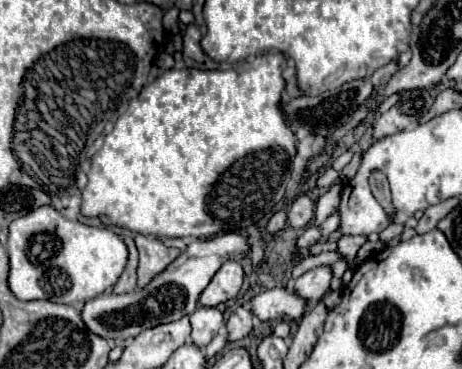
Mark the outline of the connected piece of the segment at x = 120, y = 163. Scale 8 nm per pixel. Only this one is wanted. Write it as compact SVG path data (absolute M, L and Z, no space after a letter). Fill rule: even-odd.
M265 53L257 55L251 61L241 63L237 69L229 71L201 71L201 69L169 69L161 73L153 83L145 85L141 93L129 101L127 111L115 121L115 127L111 133L105 135L103 147L91 157L91 169L87 173L87 185L81 195L81 213L85 217L99 217L107 225L119 225L123 229L129 229L139 235L155 235L155 237L197 237L197 239L209 239L219 233L231 233L245 229L249 225L255 225L265 215L269 215L275 205L285 195L285 175L289 169L289 163L295 157L295 135L285 125L285 119L281 117L277 105L281 101L281 91L285 89L285 81L281 77L283 69L287 67L285 57L277 53Z

